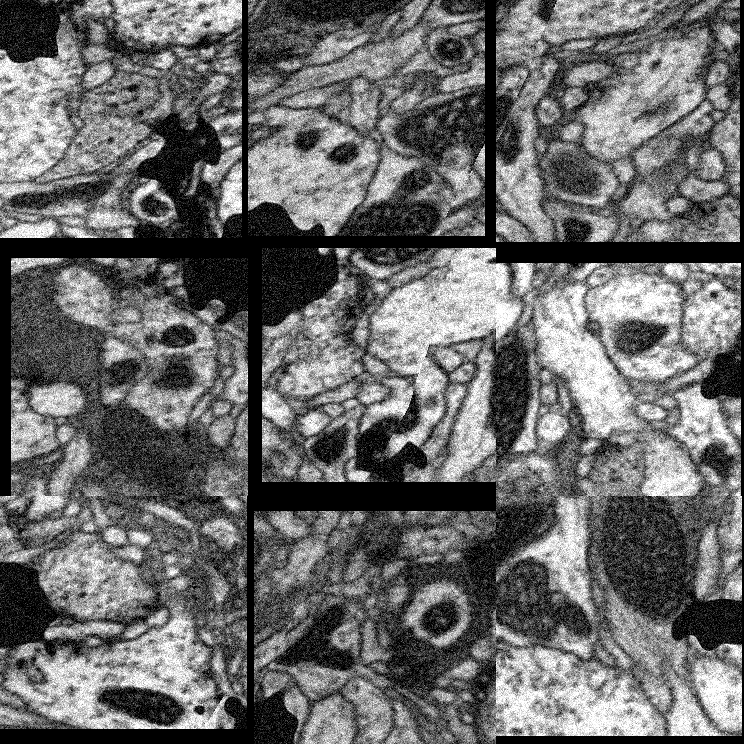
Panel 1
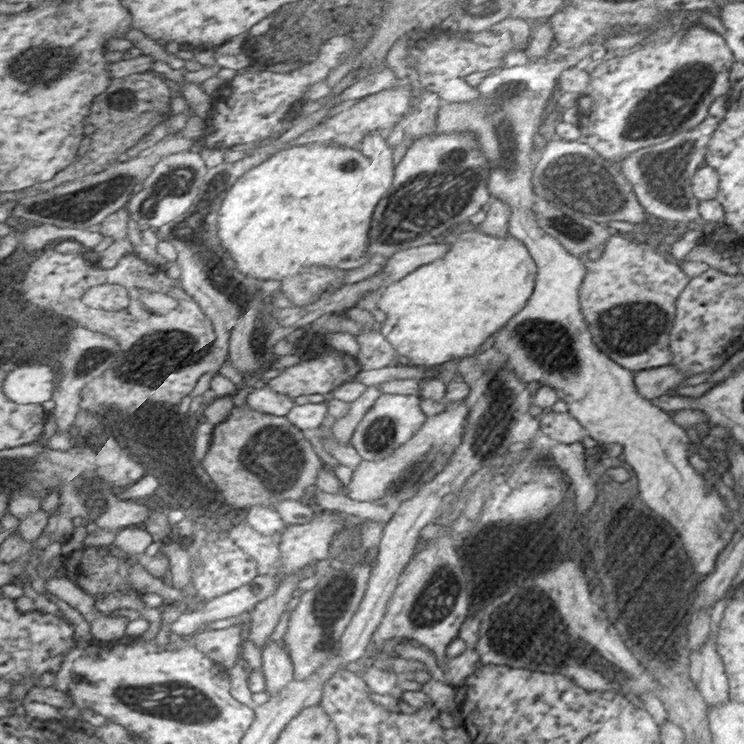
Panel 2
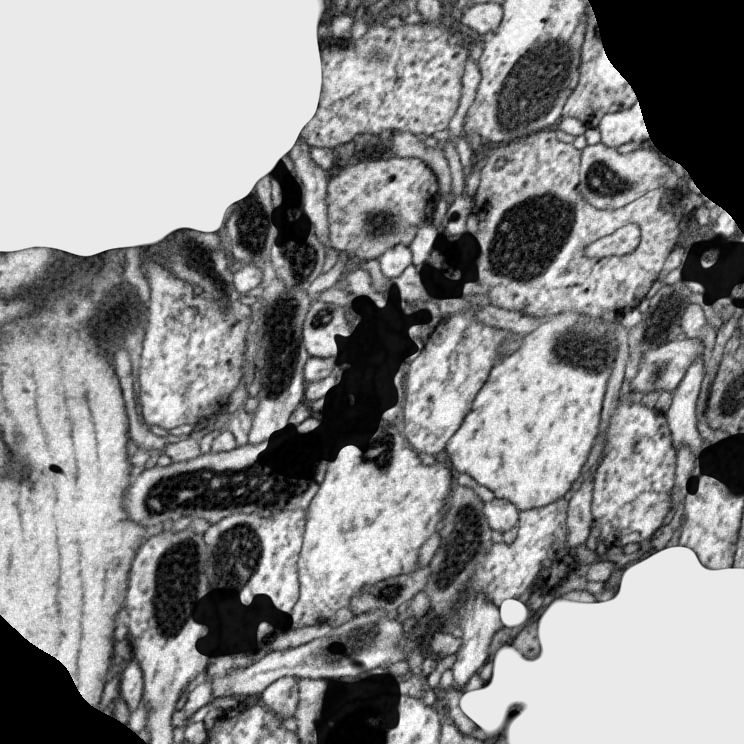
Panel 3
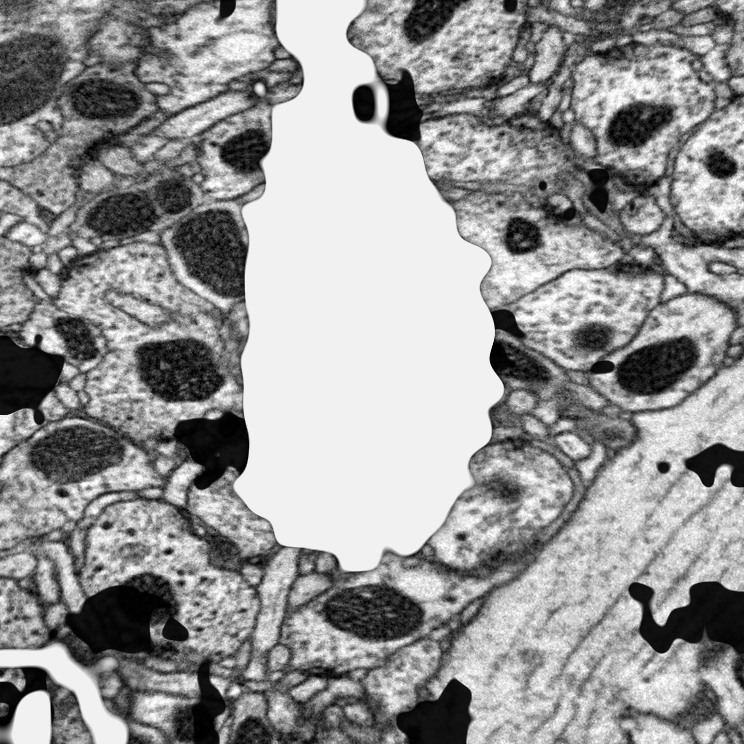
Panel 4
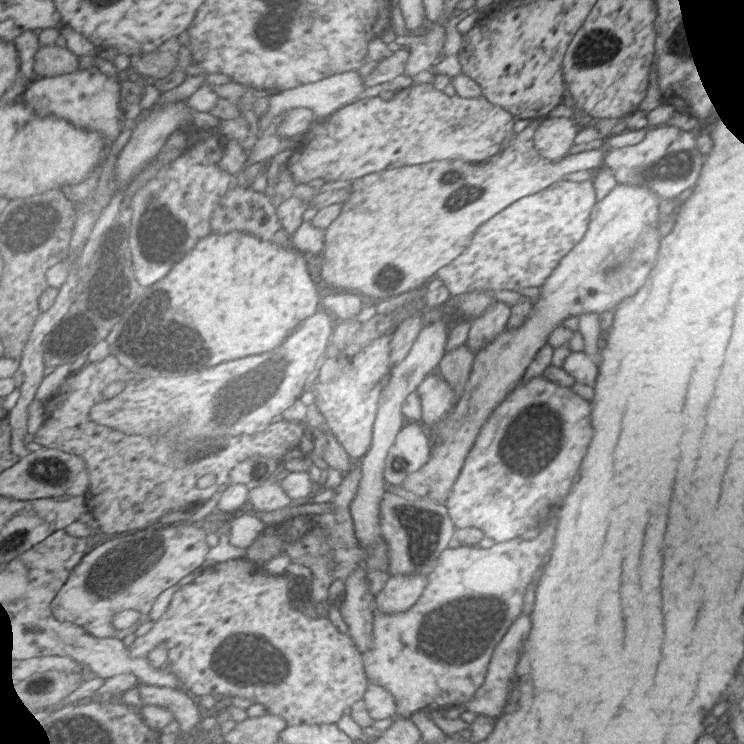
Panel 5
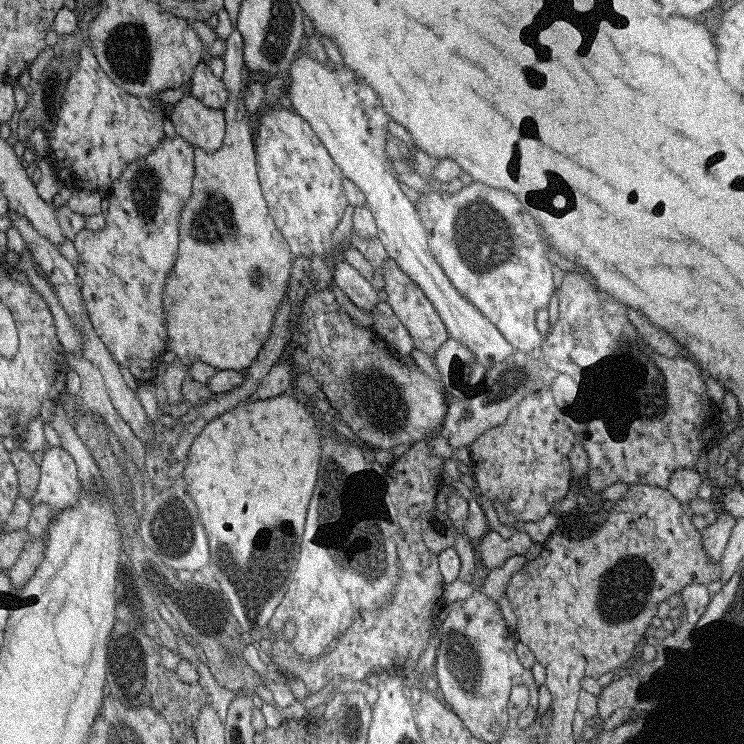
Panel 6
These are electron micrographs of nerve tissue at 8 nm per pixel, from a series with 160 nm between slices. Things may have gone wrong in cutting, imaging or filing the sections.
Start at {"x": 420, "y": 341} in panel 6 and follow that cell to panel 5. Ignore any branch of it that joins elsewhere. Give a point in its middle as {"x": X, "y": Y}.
{"x": 435, "y": 397}

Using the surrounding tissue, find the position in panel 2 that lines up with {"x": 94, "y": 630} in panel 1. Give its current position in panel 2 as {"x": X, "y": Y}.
{"x": 111, "y": 623}

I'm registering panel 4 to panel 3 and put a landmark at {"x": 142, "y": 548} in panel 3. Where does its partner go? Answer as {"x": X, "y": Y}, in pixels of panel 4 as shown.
{"x": 667, "y": 409}

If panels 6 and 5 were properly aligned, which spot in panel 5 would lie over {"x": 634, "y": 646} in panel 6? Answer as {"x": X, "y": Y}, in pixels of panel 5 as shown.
{"x": 198, "y": 699}

